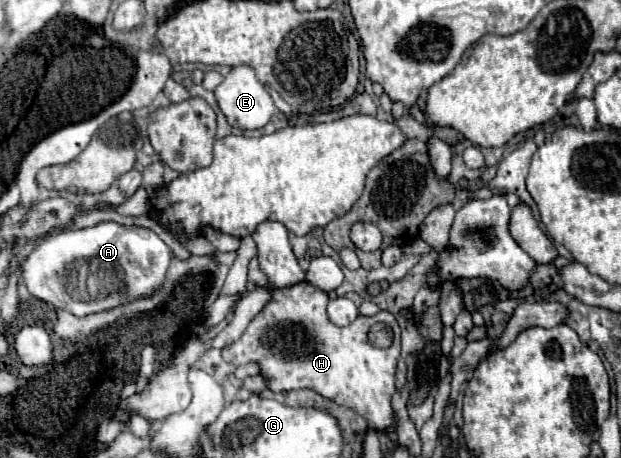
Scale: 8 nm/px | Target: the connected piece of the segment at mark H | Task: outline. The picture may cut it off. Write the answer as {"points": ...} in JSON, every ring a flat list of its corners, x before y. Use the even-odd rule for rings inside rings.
{"points":[[306,281,284,289,268,289,272,291,272,301,250,321,236,343,222,349,222,357,234,365,258,361,262,377,274,393,308,387,338,405,354,409,376,431,392,425,390,397,396,391,396,361,401,353,401,328,396,317,380,311,374,317,358,315,352,325,338,327,326,315,328,295,322,289],[378,321,390,321,394,331,394,345,388,349,376,349,368,343,368,329]]}

